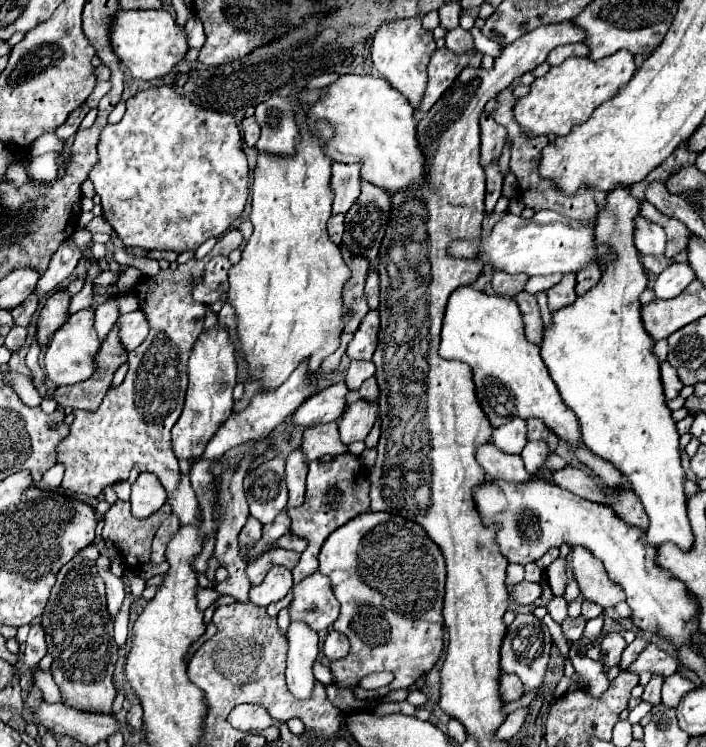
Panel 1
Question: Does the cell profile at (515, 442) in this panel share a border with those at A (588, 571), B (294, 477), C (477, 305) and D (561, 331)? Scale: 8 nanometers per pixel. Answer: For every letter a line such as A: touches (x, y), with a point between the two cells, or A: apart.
A: apart
B: apart
C: touches (509, 421)
D: apart

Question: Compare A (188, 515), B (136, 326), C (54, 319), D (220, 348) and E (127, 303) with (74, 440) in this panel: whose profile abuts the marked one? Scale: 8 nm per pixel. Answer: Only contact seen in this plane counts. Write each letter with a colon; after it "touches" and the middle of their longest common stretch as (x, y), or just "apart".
A: touches (177, 486)
B: touches (148, 329)
C: apart
D: touches (184, 398)
E: touches (137, 299)

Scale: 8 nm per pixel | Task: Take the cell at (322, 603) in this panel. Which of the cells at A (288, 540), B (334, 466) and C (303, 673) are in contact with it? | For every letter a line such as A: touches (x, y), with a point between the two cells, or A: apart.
A: apart
B: touches (305, 576)
C: touches (305, 624)

